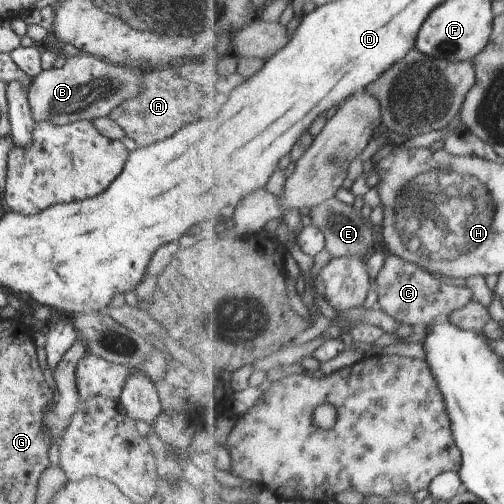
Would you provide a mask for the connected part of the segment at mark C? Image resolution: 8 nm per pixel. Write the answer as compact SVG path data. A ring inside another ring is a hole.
M391 254L385 258L384 266L375 280L379 292L376 307L415 329L426 328L433 323L448 319L458 309L466 307L473 298L471 288L439 282L437 278L433 278L433 273L421 265Z

